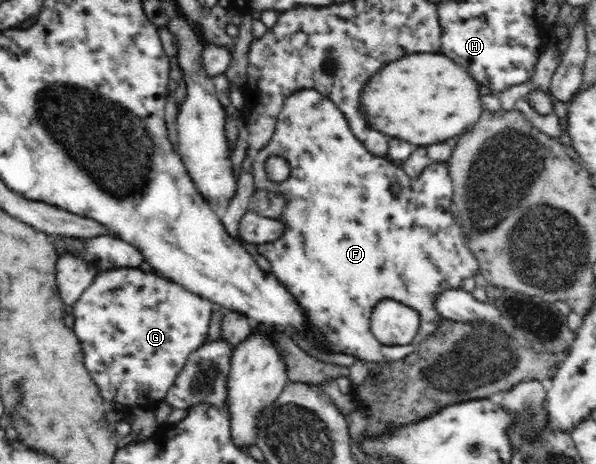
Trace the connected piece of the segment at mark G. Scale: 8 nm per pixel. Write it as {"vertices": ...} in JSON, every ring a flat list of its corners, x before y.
{"vertices":[[114,267,98,272,92,284,72,306,72,330,80,341,88,374,98,385,108,409,115,410,114,404,128,408,146,406,164,398,190,353,204,344,214,305,207,298,191,293,186,287,156,272,145,272,138,267]]}

